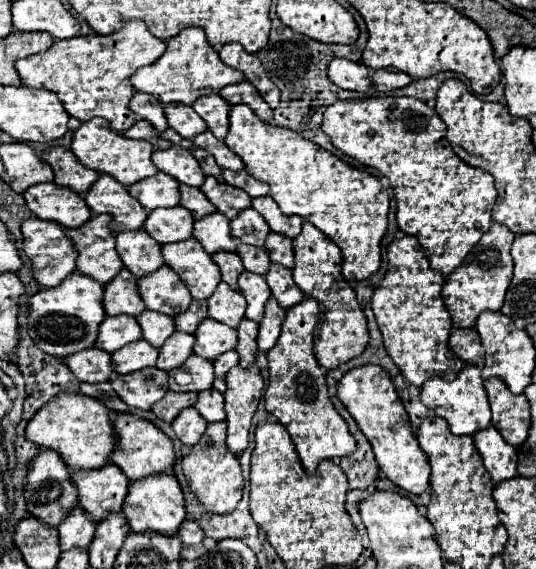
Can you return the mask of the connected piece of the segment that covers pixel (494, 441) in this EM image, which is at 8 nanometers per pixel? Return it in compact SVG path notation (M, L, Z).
M494 425L478 431L474 435L474 443L484 459L486 471L492 475L492 483L498 485L500 481L512 479L516 475L518 455L512 445L508 445Z

